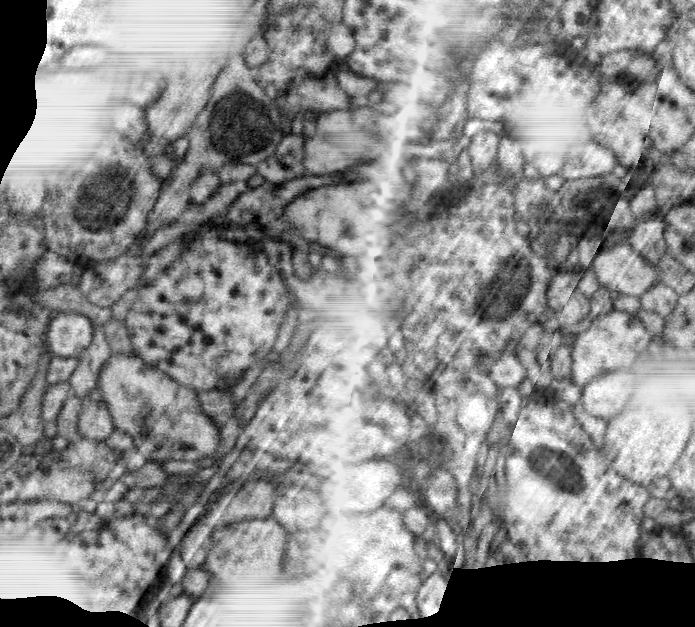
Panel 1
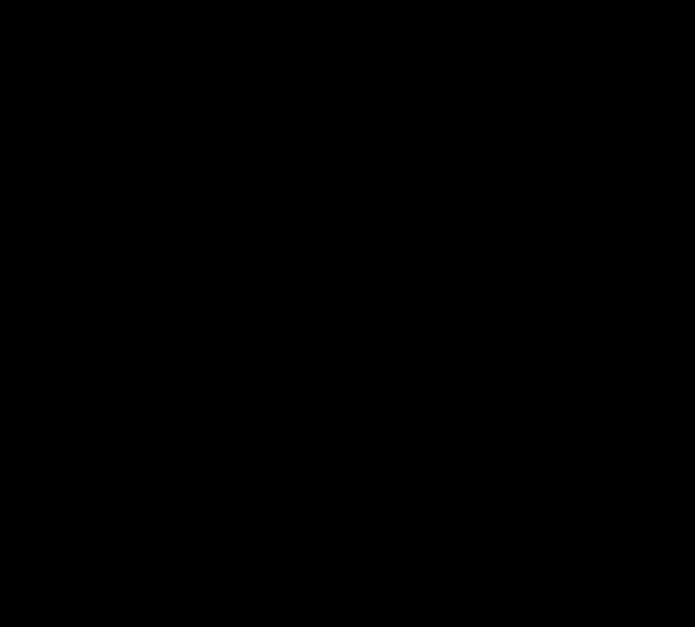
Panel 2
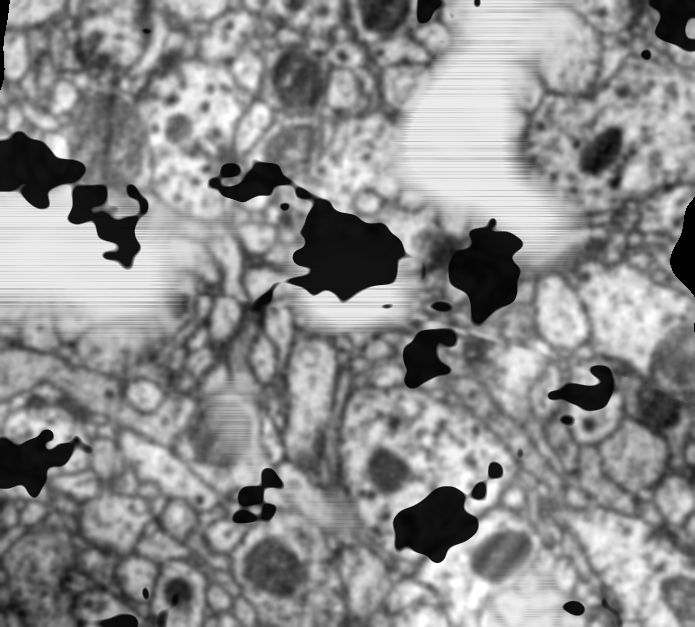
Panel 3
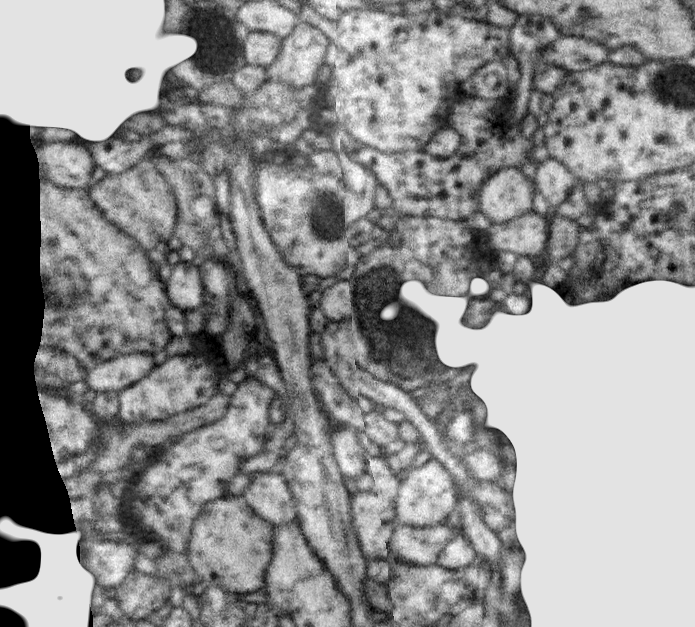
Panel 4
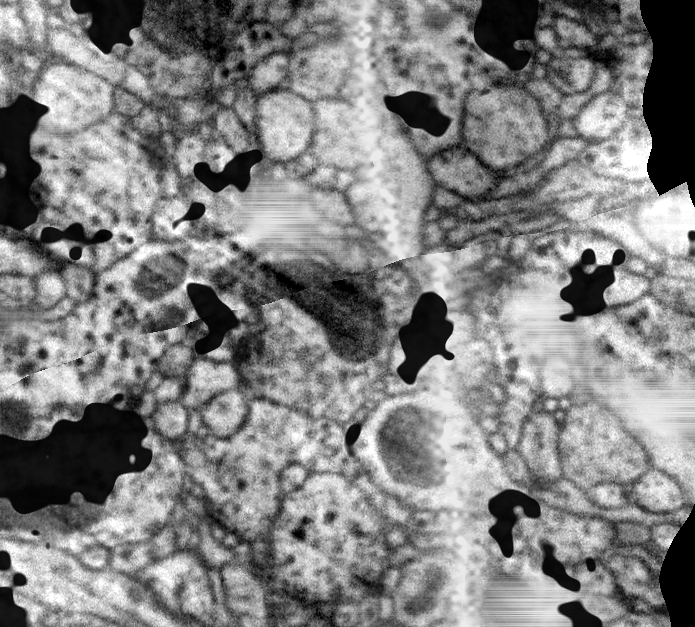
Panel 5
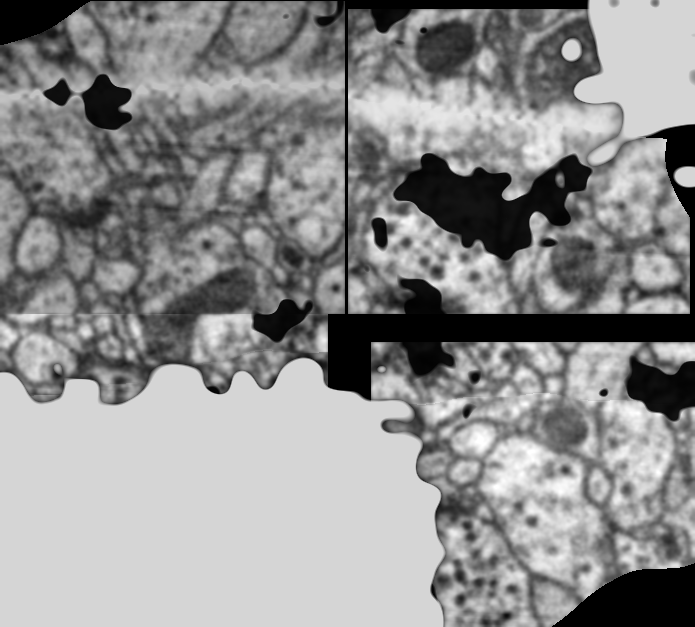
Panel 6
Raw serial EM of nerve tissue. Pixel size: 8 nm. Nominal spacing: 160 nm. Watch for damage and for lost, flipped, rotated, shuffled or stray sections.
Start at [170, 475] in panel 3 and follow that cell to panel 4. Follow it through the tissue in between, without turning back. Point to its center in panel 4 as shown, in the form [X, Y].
[611, 15]

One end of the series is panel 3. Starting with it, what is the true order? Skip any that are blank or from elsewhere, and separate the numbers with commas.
3, 1, 6, 4, 5

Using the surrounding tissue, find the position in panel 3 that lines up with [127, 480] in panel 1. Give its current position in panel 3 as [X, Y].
[557, 569]

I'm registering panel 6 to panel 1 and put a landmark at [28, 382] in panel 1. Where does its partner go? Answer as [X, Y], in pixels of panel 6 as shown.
[533, 79]

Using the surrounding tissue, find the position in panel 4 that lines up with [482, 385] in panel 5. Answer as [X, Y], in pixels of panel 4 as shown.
[260, 257]

